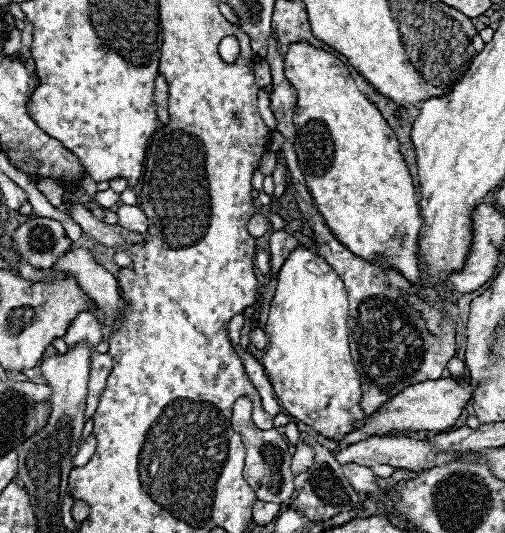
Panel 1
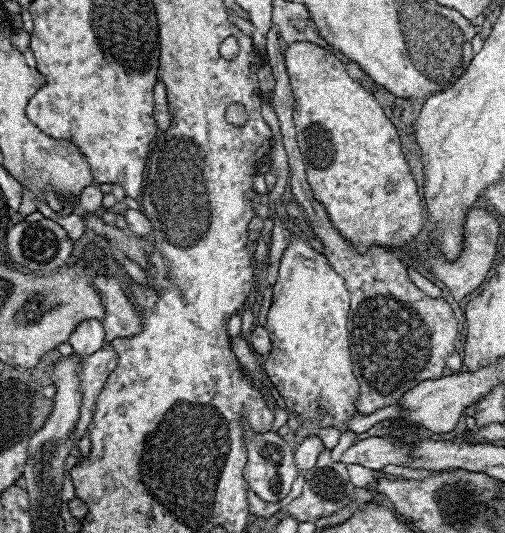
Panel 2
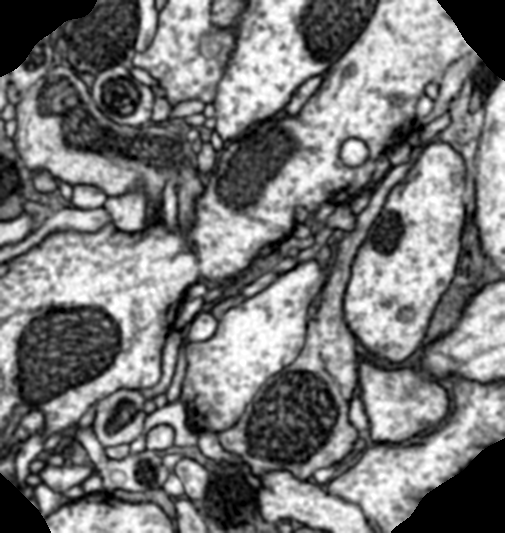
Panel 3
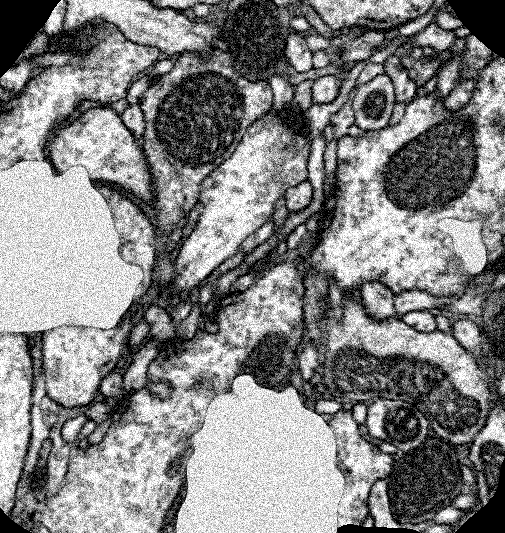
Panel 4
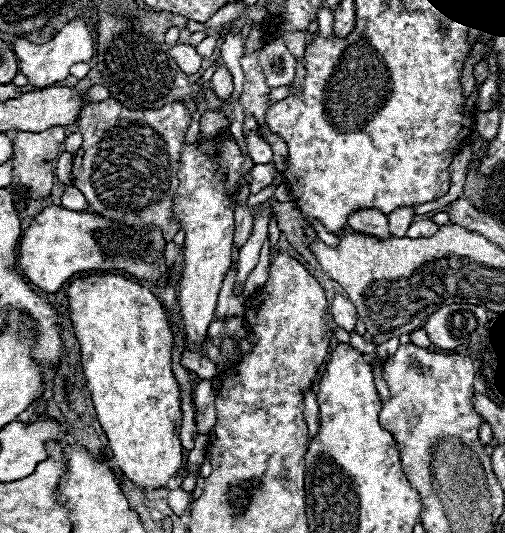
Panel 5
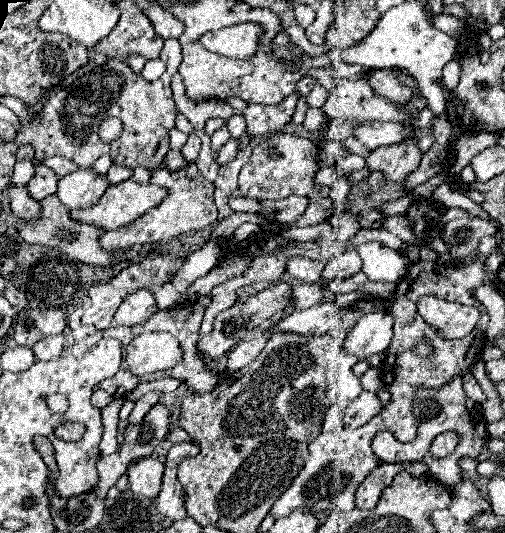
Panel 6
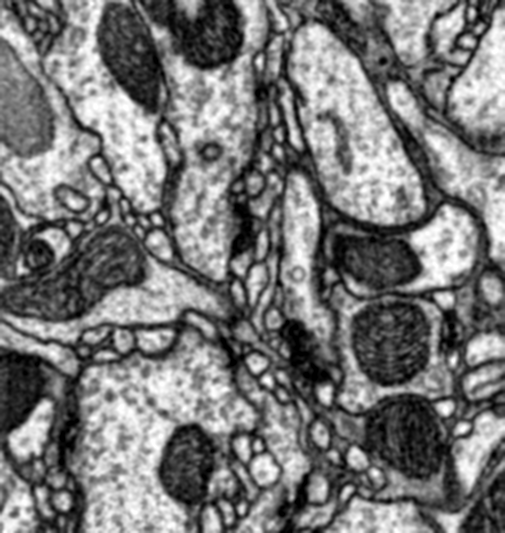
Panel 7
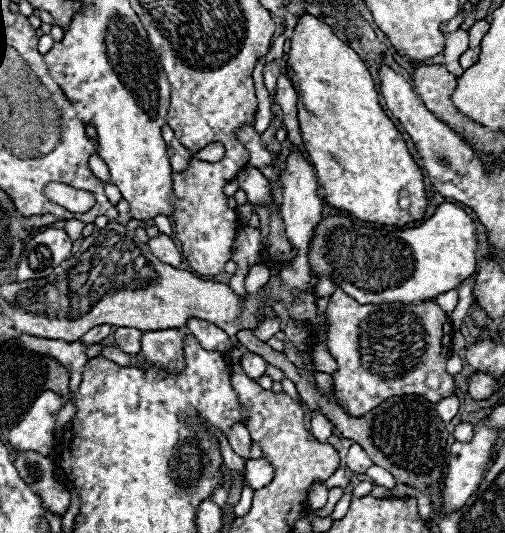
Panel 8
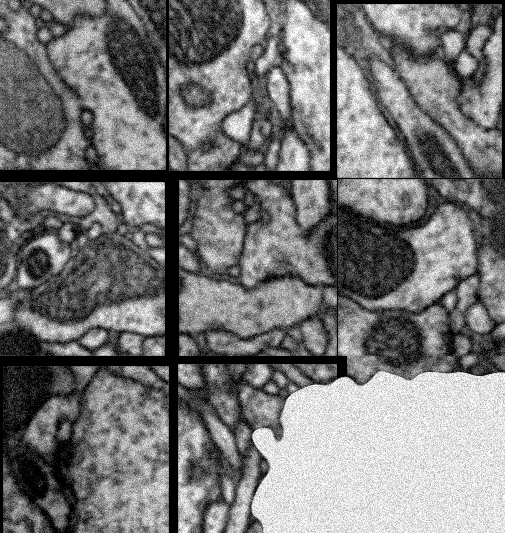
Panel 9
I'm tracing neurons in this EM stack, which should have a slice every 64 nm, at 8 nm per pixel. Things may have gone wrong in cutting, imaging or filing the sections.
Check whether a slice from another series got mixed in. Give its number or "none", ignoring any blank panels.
6

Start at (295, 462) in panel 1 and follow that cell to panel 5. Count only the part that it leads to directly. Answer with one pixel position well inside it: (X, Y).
(221, 81)

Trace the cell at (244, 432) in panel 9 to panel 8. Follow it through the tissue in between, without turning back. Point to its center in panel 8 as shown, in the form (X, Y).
(239, 437)

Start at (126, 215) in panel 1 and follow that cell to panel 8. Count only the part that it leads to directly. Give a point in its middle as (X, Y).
(163, 247)

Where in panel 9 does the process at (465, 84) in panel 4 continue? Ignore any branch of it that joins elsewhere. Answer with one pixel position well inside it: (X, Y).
(216, 517)

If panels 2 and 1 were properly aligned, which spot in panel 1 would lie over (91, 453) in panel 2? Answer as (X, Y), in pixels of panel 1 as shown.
(91, 453)

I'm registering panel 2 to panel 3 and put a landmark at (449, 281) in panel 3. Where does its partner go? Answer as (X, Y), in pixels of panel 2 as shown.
(397, 133)

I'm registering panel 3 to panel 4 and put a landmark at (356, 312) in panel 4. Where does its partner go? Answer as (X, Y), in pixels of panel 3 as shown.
(153, 212)

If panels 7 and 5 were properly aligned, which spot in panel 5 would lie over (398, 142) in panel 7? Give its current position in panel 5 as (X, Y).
(85, 360)

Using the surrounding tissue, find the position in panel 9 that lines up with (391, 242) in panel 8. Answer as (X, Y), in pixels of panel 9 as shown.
(392, 243)

